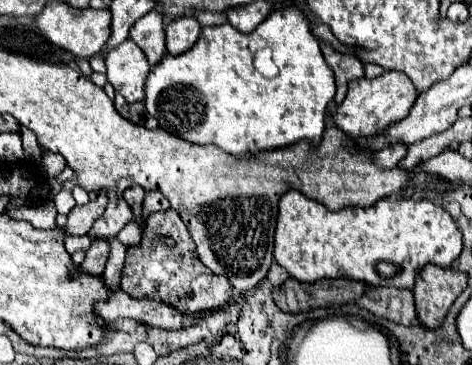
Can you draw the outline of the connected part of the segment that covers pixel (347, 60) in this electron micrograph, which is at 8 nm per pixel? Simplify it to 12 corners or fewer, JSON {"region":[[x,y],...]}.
{"region":[[321,41],[337,83],[335,101],[345,97],[351,79],[365,77],[365,65]]}

